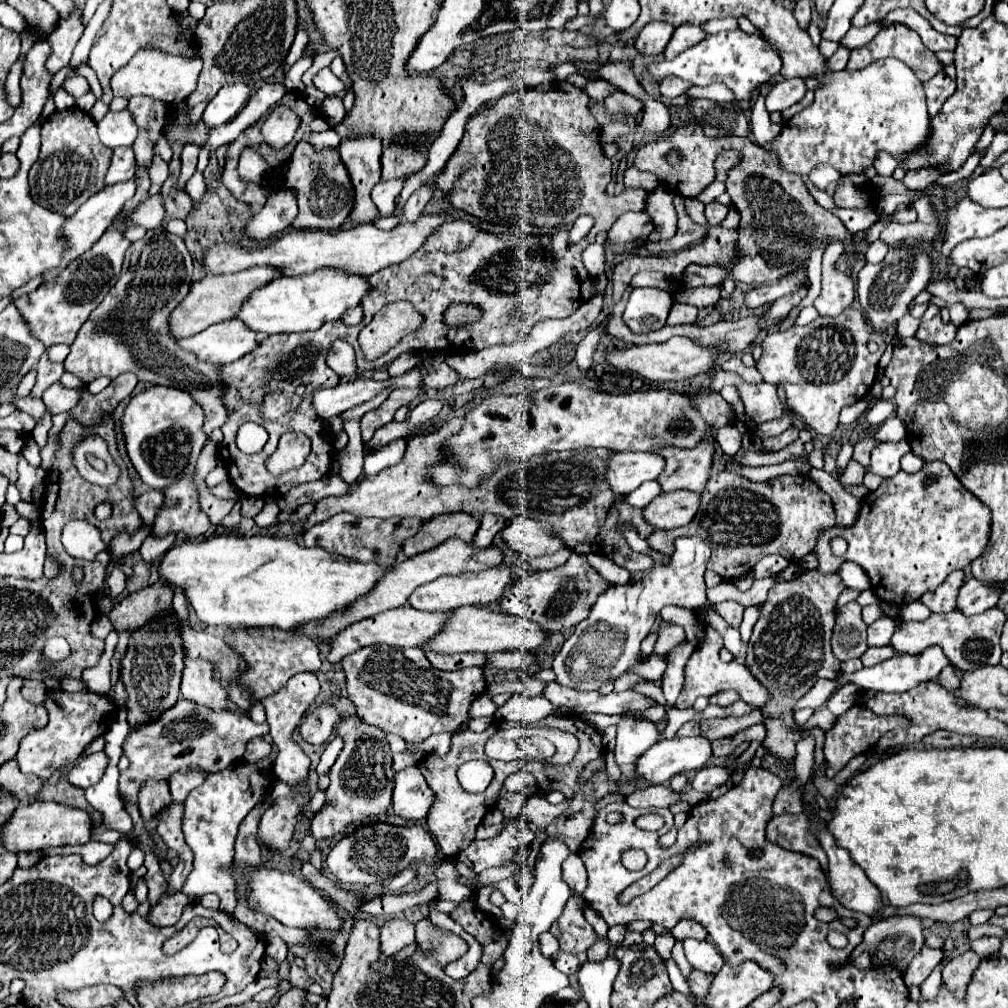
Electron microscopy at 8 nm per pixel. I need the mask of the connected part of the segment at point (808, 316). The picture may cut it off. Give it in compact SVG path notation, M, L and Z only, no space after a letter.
M813 306L804 307L801 310L793 326L798 327L798 326L807 325L807 323L810 323L811 321L813 321L813 319L816 319L818 316L819 313Z

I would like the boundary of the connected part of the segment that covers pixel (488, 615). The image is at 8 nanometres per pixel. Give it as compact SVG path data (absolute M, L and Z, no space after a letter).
M457 607L451 611L449 619L445 621L445 627L429 639L429 643L421 645L423 651L437 651L437 653L495 653L495 651L529 651L545 643L545 633L539 629L539 625L519 619L519 617L509 617L505 613L485 609L485 607Z

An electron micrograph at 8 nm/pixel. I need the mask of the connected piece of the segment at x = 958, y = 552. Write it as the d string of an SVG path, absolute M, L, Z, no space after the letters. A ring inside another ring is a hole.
M941 461L925 463L921 471L917 471L917 473L899 471L895 477L887 479L877 491L871 491L861 501L859 519L853 527L849 527L849 529L833 527L829 531L823 531L815 545L815 551L819 553L819 569L817 571L835 573L843 561L855 561L869 575L877 597L885 603L901 607L901 605L919 601L923 593L937 589L951 571L965 569L973 559L977 559L977 555L981 555L981 551L985 551L985 545L989 539L989 523L991 523L991 511L985 509L985 505L977 497L973 497L969 491L965 491L965 487L957 479L957 475L949 469L949 465L945 465ZM927 475L937 475L937 481L931 483L929 487L923 485L923 479ZM835 537L845 539L849 545L847 553L843 557L833 555L833 551L831 551L831 541Z

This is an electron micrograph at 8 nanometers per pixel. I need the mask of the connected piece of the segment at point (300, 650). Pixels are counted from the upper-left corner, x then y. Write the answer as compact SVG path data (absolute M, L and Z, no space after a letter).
M235 627L235 629L231 629L227 633L225 639L249 665L245 669L245 673L241 675L239 683L251 691L251 695L253 695L255 701L265 699L265 697L277 693L281 687L285 687L285 683L293 675L297 675L301 671L313 671L315 673L321 667L319 649L307 637L293 637L289 641L281 643L281 641L273 641L273 639L267 639L267 637L261 637L261 635L249 635L241 627Z

